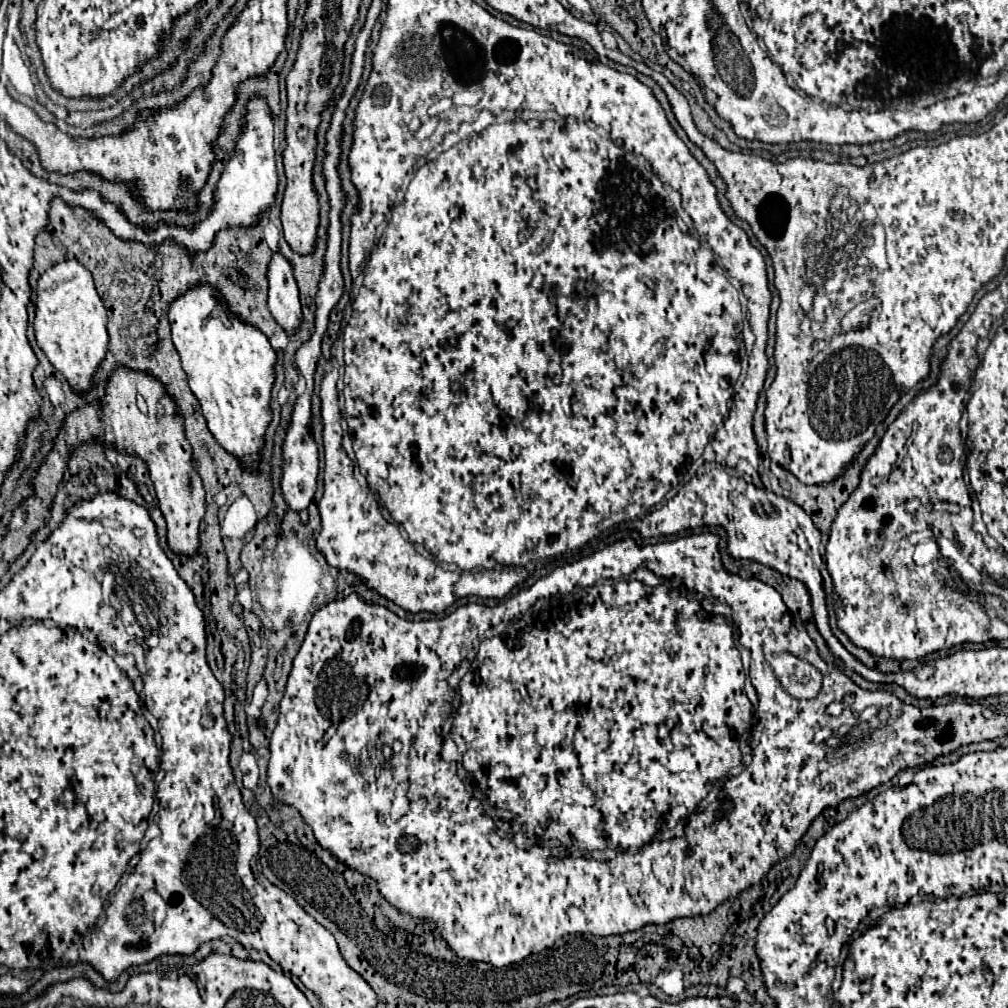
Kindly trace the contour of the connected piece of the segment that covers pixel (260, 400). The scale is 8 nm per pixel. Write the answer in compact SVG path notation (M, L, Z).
M197 285L191 293L177 297L171 303L169 321L173 345L179 351L189 387L201 403L209 431L227 453L241 461L245 471L259 473L265 431L273 419L269 403L275 381L275 349L257 327L237 321L225 307L219 307L219 293L209 285Z

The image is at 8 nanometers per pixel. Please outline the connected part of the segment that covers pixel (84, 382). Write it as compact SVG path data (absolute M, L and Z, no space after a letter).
M63 261L41 275L35 315L37 345L75 393L93 389L93 375L109 351L109 333L105 325L107 311L103 301L95 291L91 273L87 273L79 261Z

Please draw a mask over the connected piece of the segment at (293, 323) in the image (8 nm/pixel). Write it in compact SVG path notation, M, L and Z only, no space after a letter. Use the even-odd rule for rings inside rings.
M281 253L273 255L267 277L269 277L269 311L275 317L275 321L285 329L285 333L293 335L303 321L303 311L291 265Z

